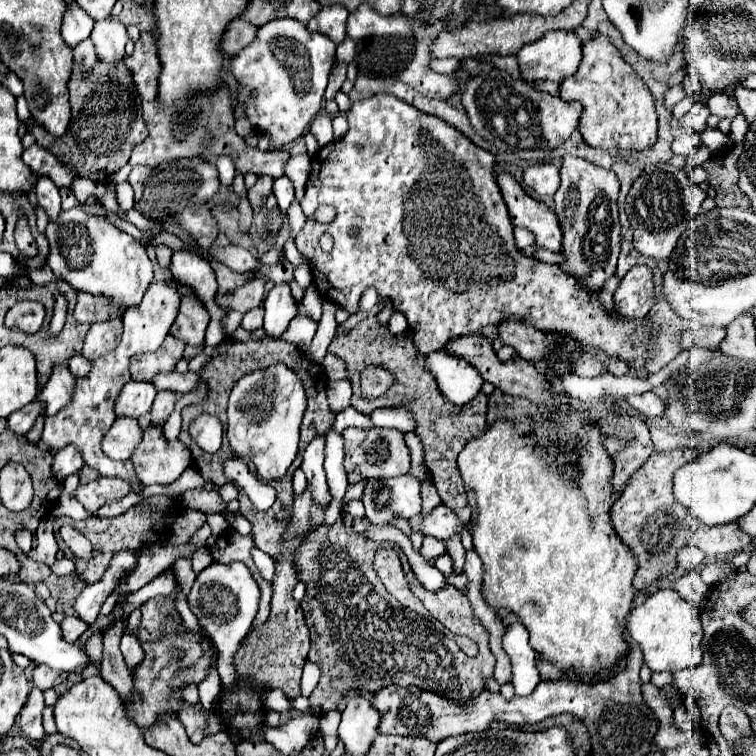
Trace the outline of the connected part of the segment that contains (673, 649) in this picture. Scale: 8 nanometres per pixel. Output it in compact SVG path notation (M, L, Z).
M659 589L639 607L633 607L627 617L629 635L641 645L645 665L651 671L681 671L701 663L703 627L699 613L673 589Z

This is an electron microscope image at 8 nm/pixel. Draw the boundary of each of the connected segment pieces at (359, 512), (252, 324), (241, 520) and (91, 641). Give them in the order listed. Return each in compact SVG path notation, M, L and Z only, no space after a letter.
M356 499L348 503L341 505L343 511L347 511L348 514L356 518L362 518L365 516L365 508L361 499Z
M257 307L257 309L251 309L249 313L245 313L243 321L241 321L241 327L249 329L249 331L263 327L263 309Z
M239 512L233 513L232 519L229 522L229 527L237 531L241 535L249 535L252 526Z
M95 631L89 639L87 639L87 643L85 643L85 651L89 653L89 657L93 659L93 661L99 661L101 659L101 649L103 647L103 643L101 643L101 633L99 631Z

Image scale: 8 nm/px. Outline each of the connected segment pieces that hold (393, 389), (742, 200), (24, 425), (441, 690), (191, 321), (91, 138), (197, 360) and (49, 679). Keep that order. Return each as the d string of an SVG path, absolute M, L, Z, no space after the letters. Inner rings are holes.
M377 317L363 319L353 331L349 331L343 337L337 335L331 341L327 351L337 355L339 359L343 359L345 365L347 365L351 385L353 385L351 405L357 411L369 415L377 407L407 407L413 413L413 419L417 421L417 435L421 439L423 451L425 451L425 467L429 469L431 481L437 487L441 501L447 507L451 507L463 523L469 523L471 521L471 507L469 507L469 501L467 501L467 493L465 493L461 473L457 469L457 453L461 451L461 447L469 439L473 439L477 435L483 435L483 431L487 429L487 421L485 421L487 395L479 393L473 401L469 401L465 405L459 405L459 407L449 403L447 399L443 399L439 389L437 389L435 377L425 369L425 357L413 345L411 333L407 331L403 335L403 345L399 345L397 337L391 335L387 325L379 325ZM369 365L381 365L395 377L389 391L385 391L377 399L367 399L367 397L361 395L361 373Z
M735 143L729 149L713 153L705 163L703 169L709 173L709 183L717 191L717 205L719 207L749 207L747 195L737 187L737 159L743 151L743 143Z
M31 401L27 407L23 407L23 411L15 411L7 417L7 429L13 431L15 435L27 435L27 431L31 429L31 425L35 423L37 415L45 409L43 401Z
M345 515L333 525L333 527L317 527L311 529L299 549L295 551L293 563L297 569L299 581L307 585L307 593L301 601L301 609L305 613L305 621L309 619L313 635L315 635L315 653L317 659L309 659L319 665L321 679L319 685L309 695L311 711L315 715L323 715L331 709L337 709L341 693L359 687L365 691L379 691L387 687L389 683L409 687L415 685L419 689L435 691L439 695L447 695L449 699L467 701L475 693L483 689L483 677L489 677L495 667L495 657L489 651L489 631L481 625L481 649L477 657L467 657L459 645L447 637L445 633L439 633L431 621L425 617L409 611L407 607L399 605L395 597L391 597L379 577L373 571L373 555L377 549L381 549L383 543L369 541L365 535L351 529L349 523L345 523Z
M177 283L175 287L181 295L181 305L175 323L171 325L169 333L177 339L183 339L189 345L201 345L205 341L205 329L209 325L209 313L199 303L195 291L183 283Z
M99 59L91 75L89 71L81 73L79 65L73 63L73 73L69 77L67 89L73 111L67 133L55 137L45 131L45 127L41 127L35 119L29 119L25 123L27 131L35 137L37 145L51 151L61 163L71 165L79 177L103 183L105 175L119 171L129 161L131 149L147 137L147 127L141 115L141 99L133 83L133 75L127 69L125 59L121 59L115 67L109 63L105 65Z
M205 346L202 353L200 353L199 355L197 355L195 358L193 358L190 362L189 362L189 370L193 371L193 372L197 372L200 370L200 368L208 361L208 359L210 358L210 355L213 351L213 347L211 346Z
M37 665L33 669L33 683L41 689L49 689L49 687L57 687L59 683L63 683L61 671L55 671L47 665Z

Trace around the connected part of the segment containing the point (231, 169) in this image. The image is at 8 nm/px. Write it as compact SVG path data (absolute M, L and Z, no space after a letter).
M221 155L217 157L217 171L219 171L219 179L221 179L221 185L231 185L233 183L233 177L235 177L235 163L233 163L233 157L229 155Z

